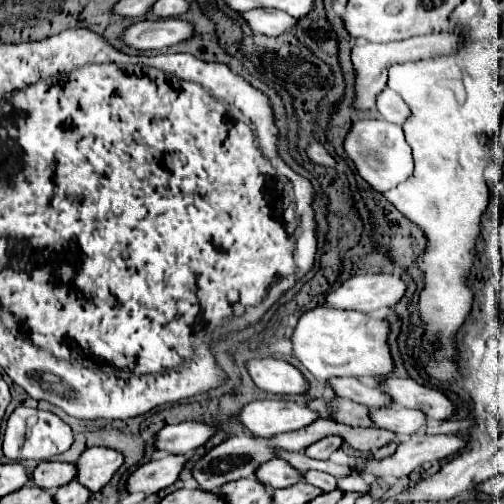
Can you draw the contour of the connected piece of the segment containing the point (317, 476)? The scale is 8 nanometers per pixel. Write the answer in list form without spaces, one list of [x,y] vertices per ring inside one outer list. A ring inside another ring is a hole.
[[[307,471],[303,473],[307,483],[313,483],[315,487],[321,487],[323,491],[335,491],[337,489],[337,479],[329,473],[319,473],[319,471]]]

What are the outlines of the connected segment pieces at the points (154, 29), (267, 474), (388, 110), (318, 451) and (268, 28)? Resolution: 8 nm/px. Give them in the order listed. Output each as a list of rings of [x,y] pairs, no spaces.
[[[159,19],[159,21],[139,21],[131,25],[123,41],[139,51],[165,49],[179,45],[195,35],[195,27],[183,19]]]
[[[271,459],[269,463],[265,463],[265,467],[261,467],[261,471],[257,471],[257,479],[269,483],[273,489],[279,489],[279,487],[291,487],[295,483],[301,483],[303,475],[291,463],[283,459]]]
[[[385,89],[379,97],[377,97],[377,109],[383,115],[385,121],[395,123],[395,125],[403,125],[409,119],[409,107],[405,105],[405,101],[391,89]]]
[[[327,437],[327,439],[321,439],[317,443],[313,443],[311,447],[305,449],[305,455],[307,457],[313,457],[313,459],[329,459],[329,455],[339,449],[343,445],[343,439],[341,437]]]
[[[257,9],[257,11],[241,13],[241,15],[247,19],[249,27],[255,33],[263,33],[263,35],[281,35],[291,31],[297,25],[295,17],[279,9]]]

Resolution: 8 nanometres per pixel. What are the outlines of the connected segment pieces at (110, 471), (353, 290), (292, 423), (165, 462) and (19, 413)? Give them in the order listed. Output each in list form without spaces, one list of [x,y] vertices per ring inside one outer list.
[[[91,447],[83,451],[77,461],[77,481],[85,483],[85,487],[89,487],[91,491],[101,491],[111,481],[115,471],[123,465],[123,461],[123,453],[115,449]]]
[[[367,273],[355,275],[345,281],[337,291],[327,295],[329,307],[355,309],[355,311],[377,311],[383,307],[397,305],[407,291],[405,279],[393,273]]]
[[[253,401],[239,411],[237,419],[257,437],[297,431],[319,419],[319,413],[295,401]]]
[[[167,455],[161,459],[153,459],[145,465],[141,465],[127,481],[127,489],[131,493],[145,491],[145,493],[157,493],[169,485],[173,485],[187,463],[187,457],[183,455]]]
[[[17,407],[7,421],[3,453],[11,461],[21,461],[21,459],[49,461],[55,455],[65,453],[71,445],[73,445],[73,431],[61,417],[57,417],[55,413],[49,413],[49,411],[41,411],[41,409]]]

